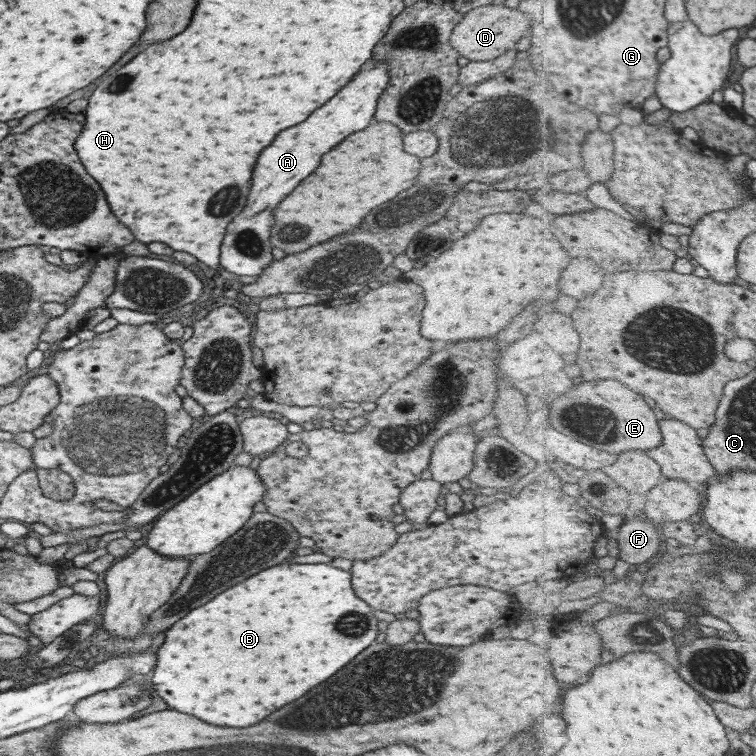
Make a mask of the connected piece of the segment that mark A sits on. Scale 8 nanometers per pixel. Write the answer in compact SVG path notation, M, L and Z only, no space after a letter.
M363 64L361 70L323 106L319 106L305 122L295 124L267 146L253 168L251 174L251 188L247 194L247 204L243 210L227 224L225 234L219 246L218 265L226 277L258 276L274 262L271 256L269 232L273 226L273 208L303 180L307 178L317 166L325 152L329 152L335 144L339 144L347 134L363 130L369 122L373 122L375 107L379 95L389 81L387 64Z

